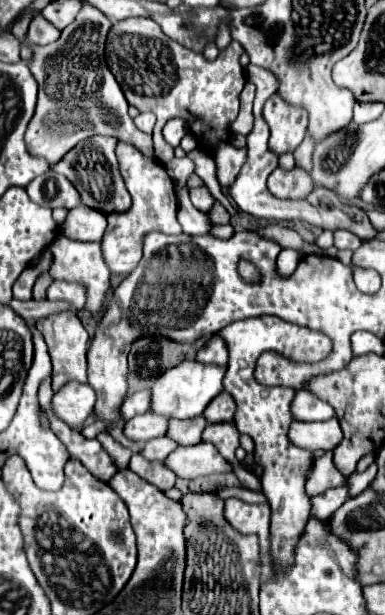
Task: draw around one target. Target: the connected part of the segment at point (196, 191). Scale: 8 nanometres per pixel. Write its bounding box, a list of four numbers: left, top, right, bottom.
[190,184,216,212]

